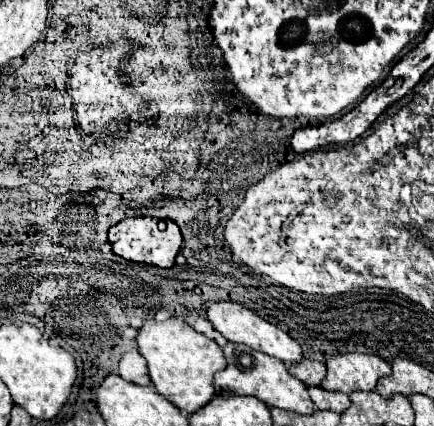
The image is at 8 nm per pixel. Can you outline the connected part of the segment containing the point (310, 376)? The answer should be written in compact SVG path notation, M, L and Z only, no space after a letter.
M301 359L293 365L287 365L289 373L297 379L301 379L305 385L319 385L325 375L325 365L321 361L311 361L311 359Z

